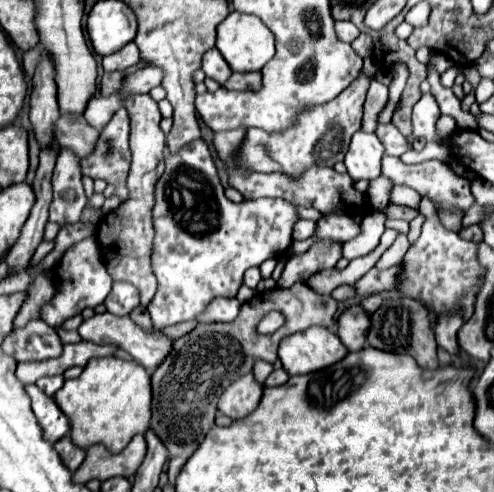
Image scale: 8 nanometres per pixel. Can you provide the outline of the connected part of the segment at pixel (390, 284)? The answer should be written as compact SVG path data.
M400 264L386 268L386 270L372 268L366 276L362 276L362 280L356 282L358 296L366 298L370 294L378 294L378 292L384 292L384 290L388 290L388 292L396 290L396 268L400 268Z

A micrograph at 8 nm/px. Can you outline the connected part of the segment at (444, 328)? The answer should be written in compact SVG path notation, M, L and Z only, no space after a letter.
M440 316L440 320L434 326L436 332L436 342L438 346L442 346L444 350L448 350L454 358L458 352L458 342L456 342L456 332L460 330L460 326L466 320L460 320L460 316Z

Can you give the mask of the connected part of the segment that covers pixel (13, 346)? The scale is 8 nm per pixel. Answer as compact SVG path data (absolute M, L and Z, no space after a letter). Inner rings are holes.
M32 320L24 328L12 330L12 334L2 344L2 352L16 358L18 362L48 360L60 356L62 342L58 332L44 324L44 320Z

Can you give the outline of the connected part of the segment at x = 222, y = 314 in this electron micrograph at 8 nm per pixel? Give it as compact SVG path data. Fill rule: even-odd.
M216 298L196 318L196 322L232 322L238 316L240 306L242 304L236 298Z

